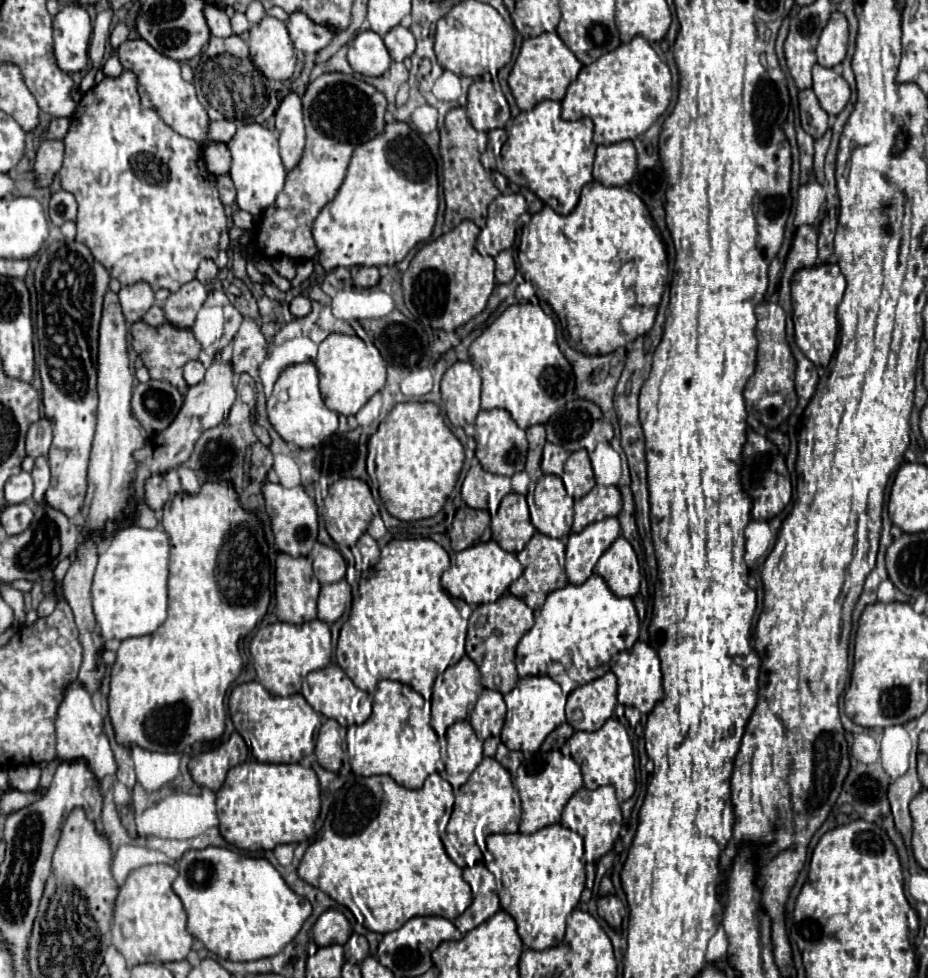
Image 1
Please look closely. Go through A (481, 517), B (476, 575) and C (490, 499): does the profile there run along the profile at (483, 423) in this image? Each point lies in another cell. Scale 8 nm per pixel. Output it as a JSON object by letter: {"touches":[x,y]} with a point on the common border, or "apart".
{"A":"apart","B":"apart","C":{"touches":[491,472]}}

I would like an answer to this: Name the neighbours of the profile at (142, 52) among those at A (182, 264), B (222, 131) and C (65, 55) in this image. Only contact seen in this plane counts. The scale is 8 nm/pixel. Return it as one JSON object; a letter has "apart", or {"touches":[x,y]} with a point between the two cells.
{"A":{"touches":[157,111]},"B":{"touches":[207,131]},"C":"apart"}

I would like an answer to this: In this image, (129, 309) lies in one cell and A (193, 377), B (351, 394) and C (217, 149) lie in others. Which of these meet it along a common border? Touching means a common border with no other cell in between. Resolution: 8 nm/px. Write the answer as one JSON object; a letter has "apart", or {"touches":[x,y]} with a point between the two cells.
{"A":"apart","B":"apart","C":"apart"}

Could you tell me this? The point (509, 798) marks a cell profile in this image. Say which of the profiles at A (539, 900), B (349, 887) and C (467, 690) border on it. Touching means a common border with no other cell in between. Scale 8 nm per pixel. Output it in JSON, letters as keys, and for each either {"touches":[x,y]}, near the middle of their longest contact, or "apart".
{"A":{"touches":[487,837]},"B":{"touches":[445,831]},"C":"apart"}

